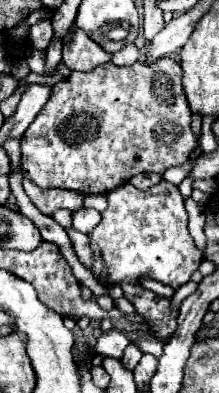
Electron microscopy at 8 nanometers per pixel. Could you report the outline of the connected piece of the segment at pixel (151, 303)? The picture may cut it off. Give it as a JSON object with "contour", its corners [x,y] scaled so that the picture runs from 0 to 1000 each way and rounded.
{"contour":[[[557,723],[557,738],[566,758],[584,758],[612,774],[621,799],[639,799],[667,814],[685,850],[721,865],[767,865],[813,830],[813,789],[785,784],[785,763],[721,753],[648,733],[639,723]]]}

